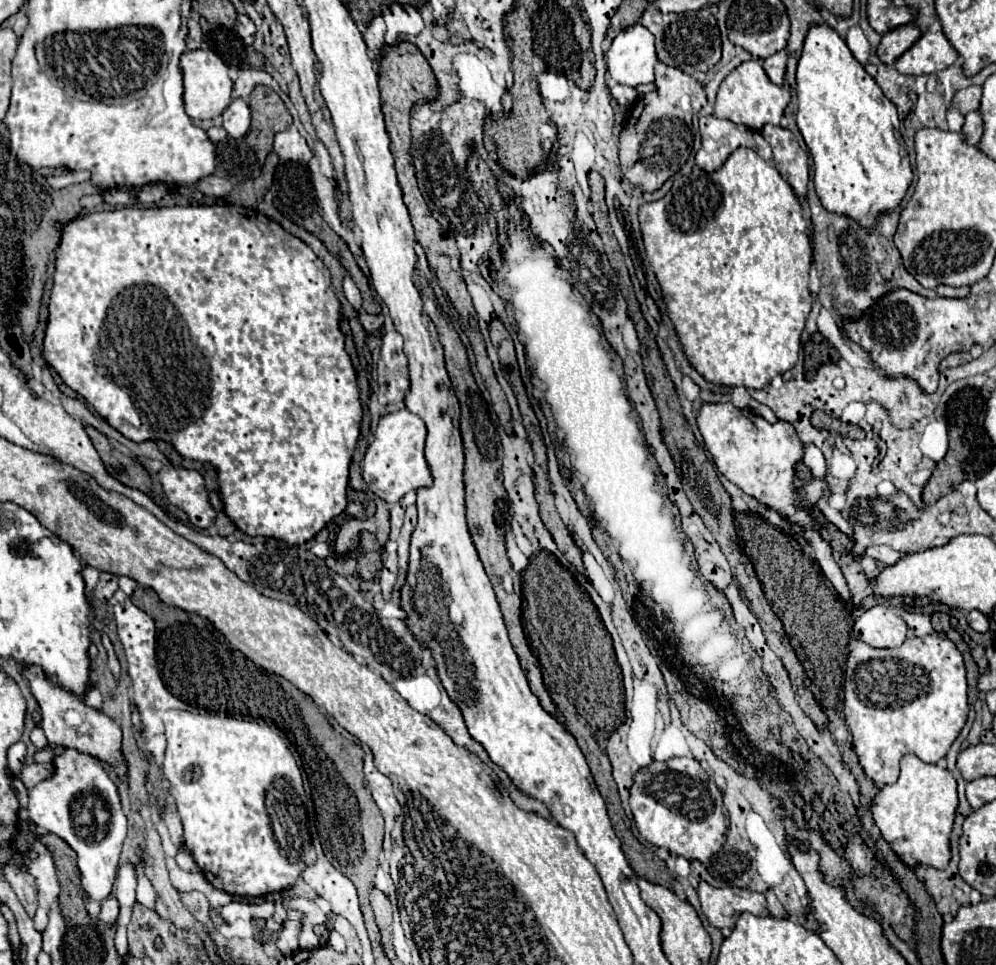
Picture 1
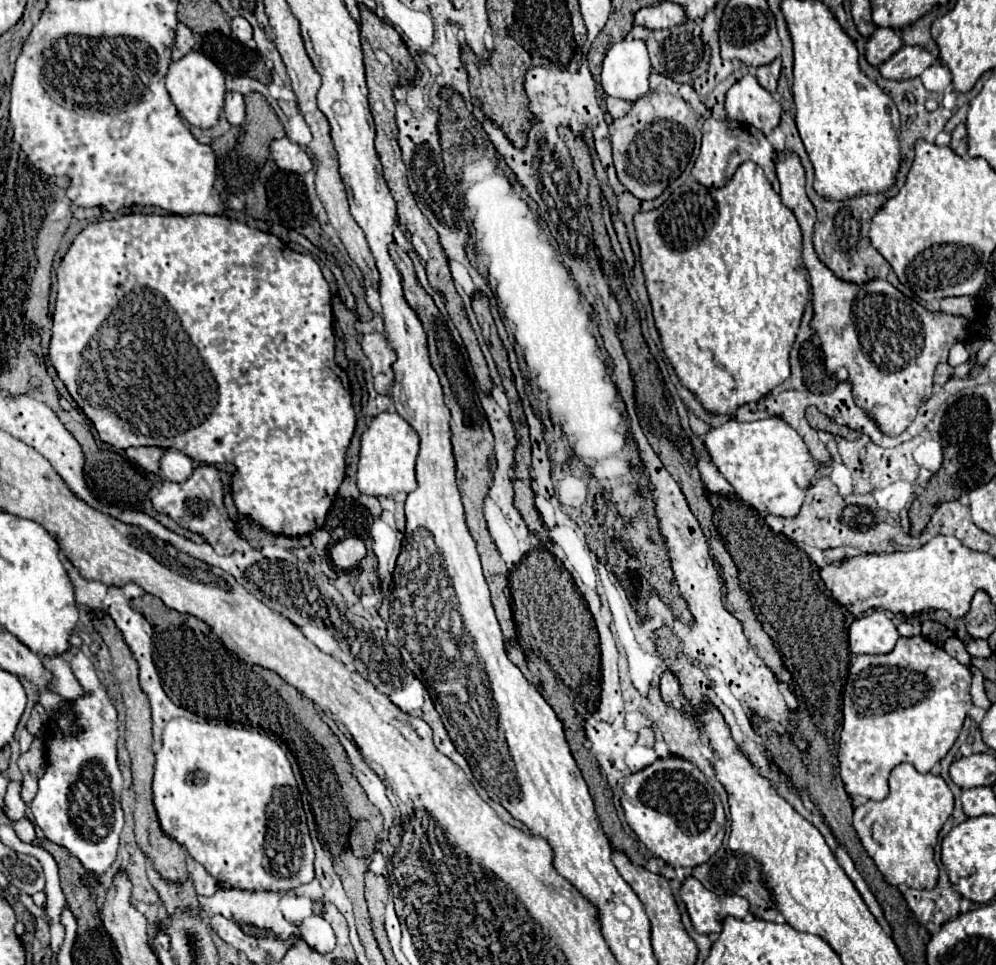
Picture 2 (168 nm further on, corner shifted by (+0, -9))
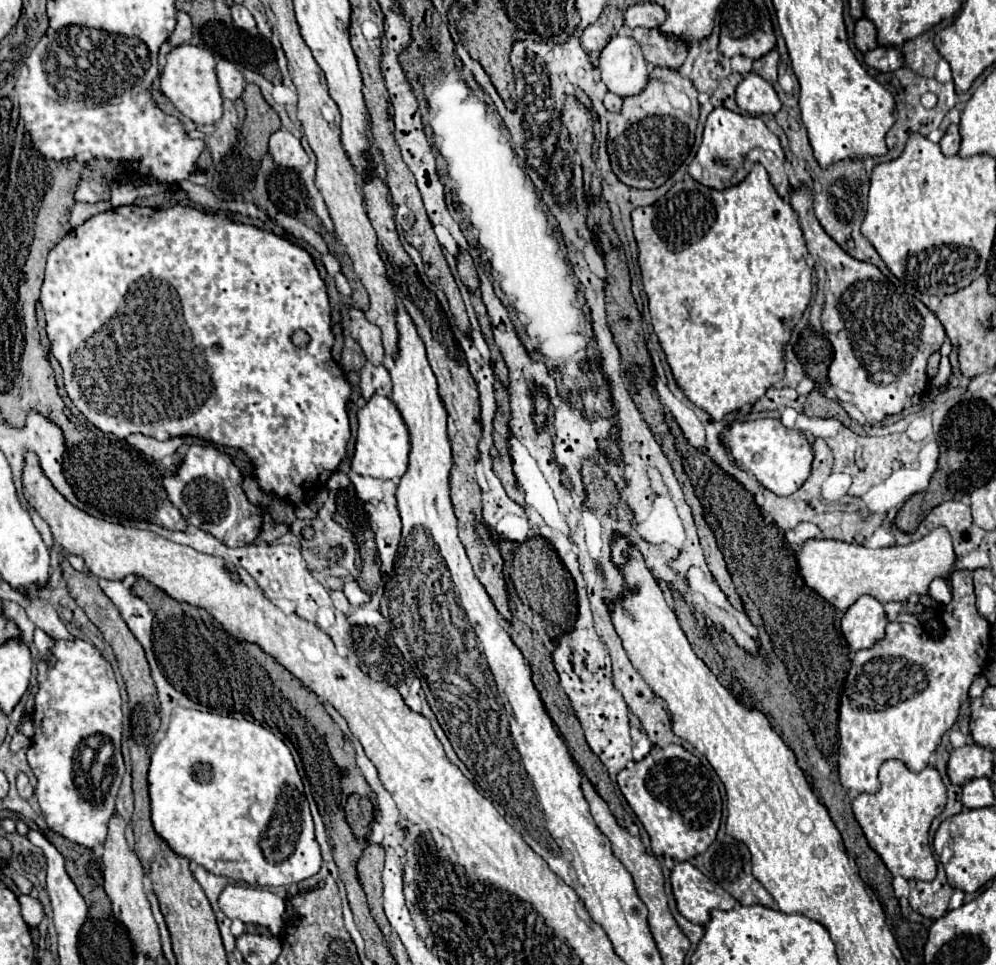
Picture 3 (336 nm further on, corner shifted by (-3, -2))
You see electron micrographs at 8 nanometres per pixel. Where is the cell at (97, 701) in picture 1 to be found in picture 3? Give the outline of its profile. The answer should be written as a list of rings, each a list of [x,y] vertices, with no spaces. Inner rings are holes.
[[[37,627],[37,629],[35,629],[35,647],[39,649],[39,653],[41,653],[43,657],[49,657],[49,659],[53,661],[53,657],[51,657],[51,645],[53,645],[53,643],[51,643],[49,635]]]

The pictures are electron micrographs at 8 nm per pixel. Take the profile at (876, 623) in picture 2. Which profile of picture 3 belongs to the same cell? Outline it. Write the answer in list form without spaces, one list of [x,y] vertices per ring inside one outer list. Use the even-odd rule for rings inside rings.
[[[859,597],[841,619],[841,633],[853,651],[867,649],[885,635],[887,617],[883,605],[871,597]]]

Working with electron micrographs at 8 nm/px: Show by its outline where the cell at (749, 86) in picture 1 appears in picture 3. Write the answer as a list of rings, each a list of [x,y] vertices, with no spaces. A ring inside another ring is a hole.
[[[753,71],[737,87],[737,105],[751,115],[775,115],[781,109],[773,85]]]

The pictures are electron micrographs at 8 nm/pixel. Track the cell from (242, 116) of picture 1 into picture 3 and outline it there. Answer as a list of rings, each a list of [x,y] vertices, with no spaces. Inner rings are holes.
[[[219,59],[217,65],[215,65],[215,73],[217,73],[217,79],[219,79],[221,95],[225,99],[235,101],[237,97],[241,97],[243,87],[245,87],[245,79],[243,79],[237,65],[233,65],[233,63],[225,61],[225,59]]]

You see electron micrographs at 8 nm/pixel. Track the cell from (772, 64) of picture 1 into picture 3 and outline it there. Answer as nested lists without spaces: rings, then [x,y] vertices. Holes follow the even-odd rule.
[[[773,49],[771,53],[763,55],[759,61],[753,61],[753,71],[761,75],[765,81],[775,83],[777,81],[777,61],[779,61],[779,53],[777,49]]]

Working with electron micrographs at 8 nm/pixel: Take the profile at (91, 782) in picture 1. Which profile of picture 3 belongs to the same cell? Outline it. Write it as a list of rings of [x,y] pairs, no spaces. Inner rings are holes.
[[[53,639],[53,657],[55,657],[55,665],[49,665],[45,657],[39,657],[39,663],[37,663],[37,681],[39,681],[39,691],[35,695],[35,711],[31,715],[33,719],[33,725],[35,725],[35,735],[33,735],[33,741],[31,745],[27,747],[27,763],[33,771],[33,775],[37,777],[37,789],[35,789],[35,795],[37,795],[37,801],[39,801],[39,809],[49,825],[49,829],[53,829],[55,833],[63,835],[65,839],[71,839],[79,845],[85,845],[89,849],[95,849],[95,845],[103,845],[105,841],[105,835],[107,835],[107,823],[111,819],[111,815],[115,813],[115,795],[117,795],[117,787],[121,785],[121,779],[123,779],[123,757],[121,757],[121,697],[119,697],[119,687],[117,687],[117,681],[115,681],[115,675],[113,675],[113,669],[109,665],[109,661],[103,659],[103,655],[95,649],[95,645],[83,641],[83,639]]]

